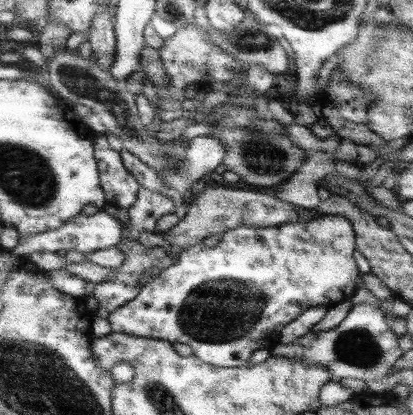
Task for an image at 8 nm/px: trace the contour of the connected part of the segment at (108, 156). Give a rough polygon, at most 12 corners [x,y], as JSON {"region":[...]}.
{"region":[[92,139],[99,186],[108,204],[125,210],[138,182],[110,149]]}

